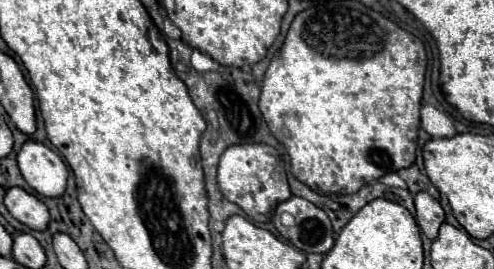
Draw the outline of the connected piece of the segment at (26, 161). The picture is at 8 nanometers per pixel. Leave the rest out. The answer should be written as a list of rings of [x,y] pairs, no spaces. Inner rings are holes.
[[[27,140],[19,154],[17,164],[27,184],[41,196],[61,196],[67,184],[67,166],[49,146]]]

